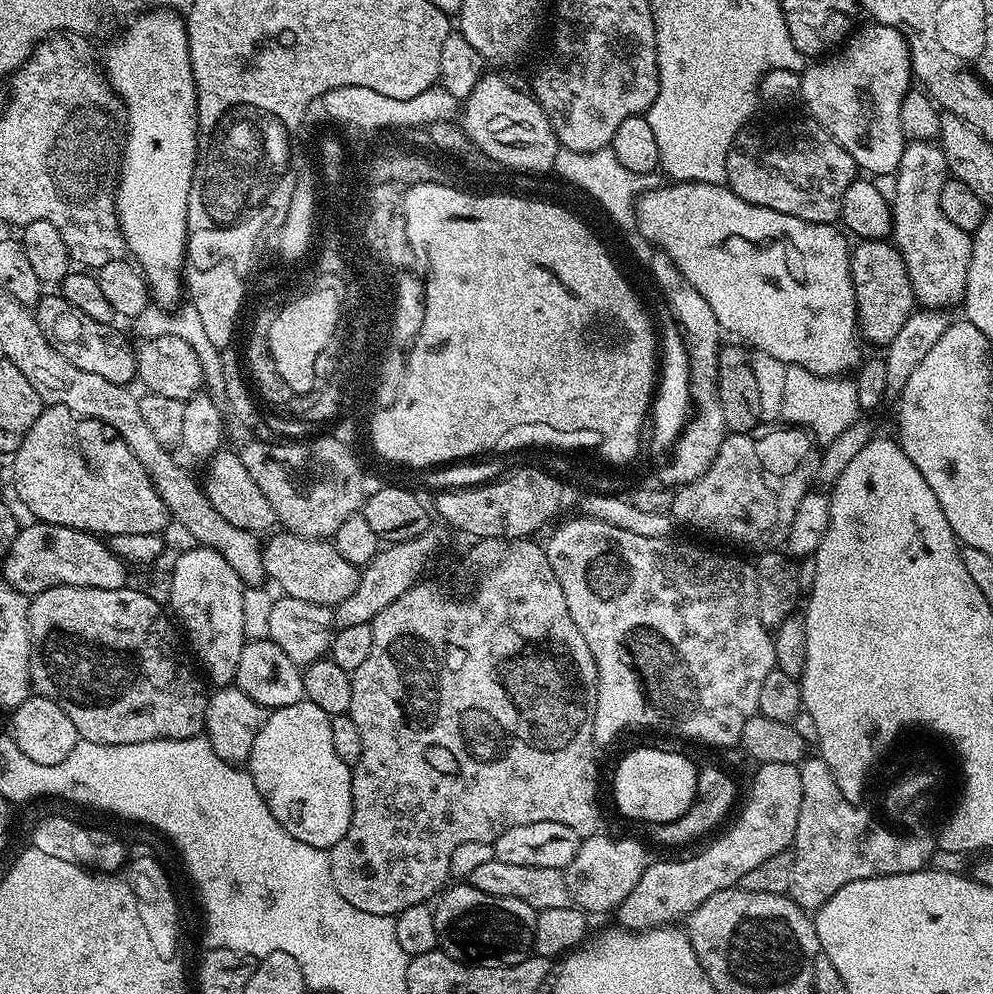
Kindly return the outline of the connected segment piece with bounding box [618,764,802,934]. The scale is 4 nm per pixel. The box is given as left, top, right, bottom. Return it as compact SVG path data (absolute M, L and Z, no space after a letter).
M760 764L757 769L752 789L748 792L748 801L736 825L725 836L718 837L709 848L702 849L689 860L649 863L642 878L638 878L638 886L630 890L628 897L619 906L621 929L637 934L675 925L702 902L706 902L710 894L737 887L742 874L750 874L750 870L754 870L754 866L762 866L766 858L774 858L774 854L793 847L798 810L802 806L800 769L794 764Z

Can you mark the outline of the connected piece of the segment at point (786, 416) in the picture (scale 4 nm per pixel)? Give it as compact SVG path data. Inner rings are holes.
M788 365L780 411L780 420L785 425L805 429L817 437L820 435L833 438L855 423L861 412L856 386L851 379L819 376L817 372L811 372L809 368Z

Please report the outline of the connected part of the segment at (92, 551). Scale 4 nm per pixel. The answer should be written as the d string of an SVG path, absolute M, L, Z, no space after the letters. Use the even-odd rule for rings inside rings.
M32 522L29 528L28 525L21 527L19 534L10 546L10 550L3 553L2 560L4 560L3 580L14 590L23 592L29 598L50 590L54 586L86 586L98 590L118 590L129 583L129 569L124 561L113 554L111 548L99 535L83 532L70 526Z

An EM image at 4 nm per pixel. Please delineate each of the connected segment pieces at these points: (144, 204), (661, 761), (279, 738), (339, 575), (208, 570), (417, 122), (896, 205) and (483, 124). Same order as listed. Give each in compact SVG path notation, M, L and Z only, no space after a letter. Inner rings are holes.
M149 10L137 15L129 24L132 25L102 52L102 71L120 95L128 114L120 183L116 185L116 213L131 259L148 282L151 299L159 307L171 309L181 303L189 233L188 200L194 194L192 179L198 175L193 147L196 83L188 49L188 25L183 15L172 10Z
M636 748L620 760L616 768L616 781L612 792L616 795L616 808L628 820L645 820L648 826L674 822L690 810L692 799L696 796L697 765L692 765L680 752L667 752L664 748Z
M307 698L299 700L294 706L286 706L285 708L277 708L267 713L264 725L260 727L258 738L254 738L254 746L252 753L246 765L247 771L252 773L252 781L254 786L258 786L258 790L262 794L262 798L268 804L268 809L274 814L274 818L290 835L298 838L298 842L306 842L306 846L314 846L315 848L323 848L330 850L342 838L342 834L346 834L346 830L350 826L350 818L352 817L352 768L346 762L342 762L342 758L338 758L337 751L334 750L334 737L330 734L330 726L332 725L332 716L324 713L317 706L316 702Z
M280 530L272 535L262 544L264 574L269 581L272 579L281 588L279 591L283 595L302 598L302 602L334 606L342 602L342 598L350 598L350 594L354 594L354 586L358 586L360 568L346 562L346 558L338 554L335 543L306 538L287 530Z
M192 546L189 552L181 551L176 565L170 571L172 577L172 608L183 635L202 669L203 675L213 685L228 686L235 681L238 658L246 643L242 618L242 594L245 583L232 569L218 550Z
M338 86L334 90L330 90L322 98L322 112L325 117L335 120L342 124L348 120L357 120L357 123L385 123L393 130L397 125L403 125L407 130L420 128L423 124L436 124L439 120L457 119L458 102L449 92L439 86L433 86L422 90L422 94L414 94L414 98L386 98L386 94L378 94L378 90L366 90L366 86Z
M917 139L905 143L900 166L894 173L896 197L890 200L890 236L906 262L916 303L925 309L948 310L951 304L959 305L967 289L972 236L966 230L958 230L958 226L942 214L940 195L949 178L948 163L939 143Z
M481 76L468 99L463 101L462 127L472 132L484 149L504 163L520 165L531 174L551 173L556 162L558 141L536 97L524 92L519 92L500 76Z

